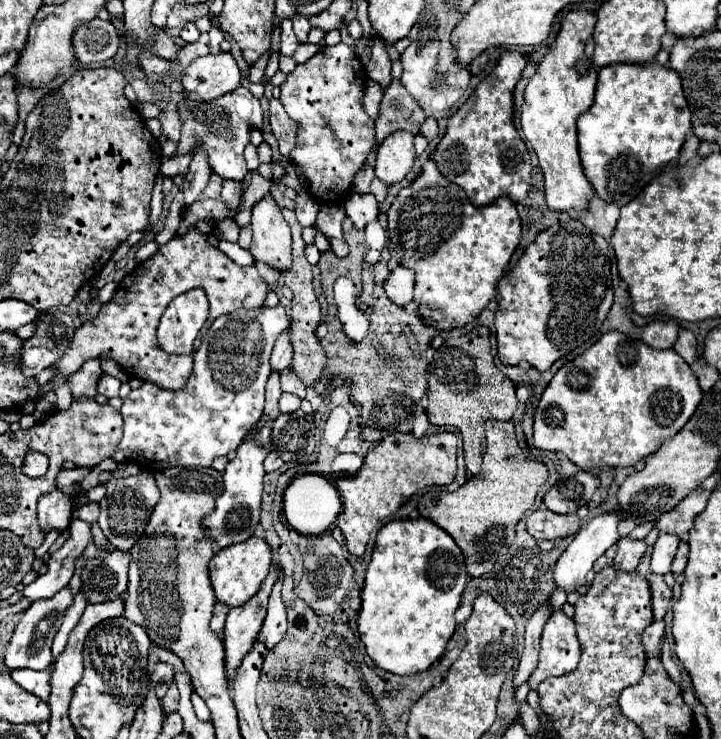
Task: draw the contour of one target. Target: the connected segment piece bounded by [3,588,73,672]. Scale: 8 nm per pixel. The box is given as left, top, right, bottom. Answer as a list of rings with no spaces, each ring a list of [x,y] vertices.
[[[63,588],[61,592],[57,592],[53,598],[47,600],[37,600],[35,604],[31,604],[31,608],[27,608],[23,612],[23,618],[19,620],[19,624],[13,630],[13,636],[9,640],[9,646],[5,648],[5,656],[3,656],[3,666],[13,672],[17,668],[31,668],[31,670],[45,670],[53,656],[51,656],[51,642],[53,636],[57,634],[61,622],[63,622],[63,614],[67,610],[67,606],[73,602],[73,594],[69,588]]]

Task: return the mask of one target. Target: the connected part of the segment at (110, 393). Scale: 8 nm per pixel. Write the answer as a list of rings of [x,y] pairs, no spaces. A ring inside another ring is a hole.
[[[103,374],[101,380],[99,380],[97,392],[103,394],[103,396],[107,396],[107,398],[113,398],[113,396],[119,396],[119,386],[121,386],[121,382],[117,378],[113,378],[109,374]]]

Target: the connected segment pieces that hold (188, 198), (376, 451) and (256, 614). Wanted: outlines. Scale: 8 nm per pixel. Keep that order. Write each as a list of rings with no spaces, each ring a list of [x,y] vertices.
[[[197,148],[193,154],[189,172],[185,174],[185,182],[181,186],[185,208],[189,208],[199,198],[199,194],[203,192],[203,188],[209,182],[209,176],[211,176],[211,168],[207,162],[207,152],[203,148]]]
[[[451,432],[423,438],[415,438],[413,434],[389,434],[377,442],[367,452],[363,468],[355,476],[347,476],[337,482],[339,494],[343,496],[343,512],[337,516],[337,526],[345,536],[347,550],[353,556],[363,556],[373,528],[393,516],[417,490],[425,486],[451,484],[457,474],[455,450],[457,436]]]
[[[271,566],[271,572],[265,578],[265,584],[259,588],[259,592],[243,606],[231,608],[231,612],[227,614],[223,630],[223,646],[225,646],[225,672],[229,682],[235,678],[235,672],[243,662],[243,656],[251,652],[261,632],[267,612],[267,598],[271,594],[275,580],[277,580],[275,566]]]

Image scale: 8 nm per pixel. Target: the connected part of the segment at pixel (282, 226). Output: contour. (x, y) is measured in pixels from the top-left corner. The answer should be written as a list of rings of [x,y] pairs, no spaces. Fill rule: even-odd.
[[[265,196],[253,206],[253,244],[249,248],[255,262],[263,262],[279,272],[291,268],[291,230],[279,204]]]

